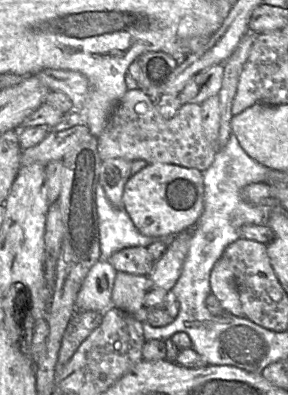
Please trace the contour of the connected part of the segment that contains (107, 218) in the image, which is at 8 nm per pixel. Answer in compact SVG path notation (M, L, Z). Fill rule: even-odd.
M98 176L98 186L96 189L96 206L97 206L97 216L98 216L99 243L100 243L100 251L102 258L108 259L113 253L122 250L124 248L138 247L138 246L147 248L149 245L151 245L156 241L164 240L167 241L167 243L169 244L171 238L158 238L141 234L135 227L132 220L129 218L126 211L123 209L123 207L122 208L116 207L109 202L99 182L99 176Z

